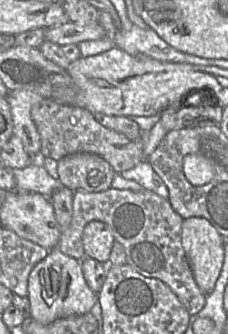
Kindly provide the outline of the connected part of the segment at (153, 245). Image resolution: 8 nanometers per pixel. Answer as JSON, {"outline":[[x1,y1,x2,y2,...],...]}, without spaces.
{"outline":[[110,187,102,192,77,191,73,194,71,223,61,233,55,248,76,260,83,260,82,233,86,224,93,220,101,221,110,228,115,241,125,250,126,264,139,274,156,278,169,286,190,316,203,309,207,295,196,283,182,246,184,219,172,208,168,199,147,189,132,191]]}

